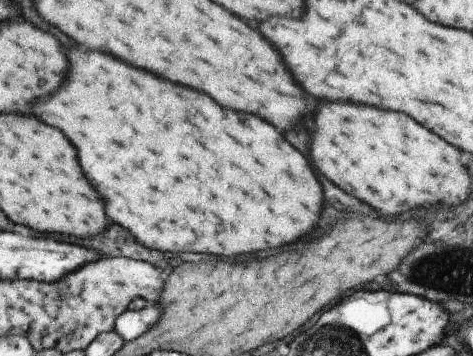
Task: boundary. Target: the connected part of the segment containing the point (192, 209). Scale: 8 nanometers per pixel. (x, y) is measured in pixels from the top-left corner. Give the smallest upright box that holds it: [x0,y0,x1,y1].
[34,49,324,257]

